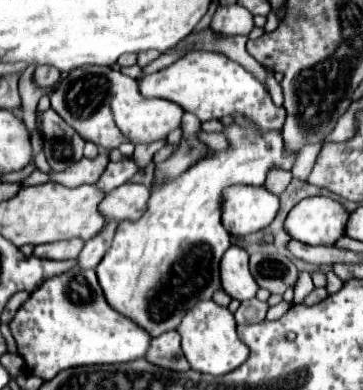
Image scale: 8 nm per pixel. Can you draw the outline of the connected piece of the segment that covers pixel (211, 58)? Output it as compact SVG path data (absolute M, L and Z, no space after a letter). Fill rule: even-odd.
M187 53L167 69L139 79L139 87L145 97L169 99L181 105L183 111L197 115L199 121L221 119L223 115L239 111L257 121L257 125L261 125L263 129L281 129L287 115L283 107L275 107L267 87L261 81L257 81L253 73L245 71L235 61L229 61L229 57L221 57L221 53Z

